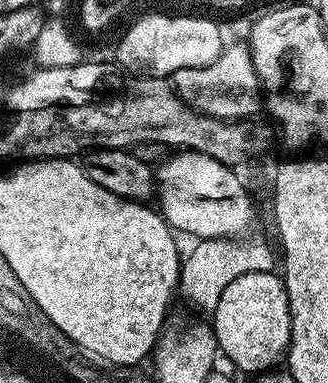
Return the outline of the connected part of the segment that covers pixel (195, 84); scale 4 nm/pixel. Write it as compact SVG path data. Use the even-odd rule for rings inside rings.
M245 42L223 46L220 57L203 67L176 69L172 76L172 86L185 103L195 111L227 121L246 121L264 107L260 94L258 73L254 68L253 55Z

